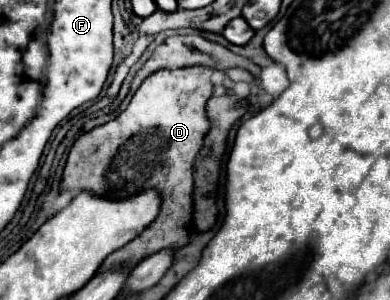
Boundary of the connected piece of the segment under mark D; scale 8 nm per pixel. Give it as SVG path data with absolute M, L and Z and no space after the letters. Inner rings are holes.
M210 67L162 69L152 73L134 93L126 111L116 119L90 131L92 141L70 149L62 173L62 191L88 191L102 199L128 199L144 189L158 189L162 203L158 217L120 251L110 253L98 273L114 267L130 269L142 259L166 249L180 249L190 243L192 221L192 163L202 147L208 131L204 113L206 101L212 97Z

